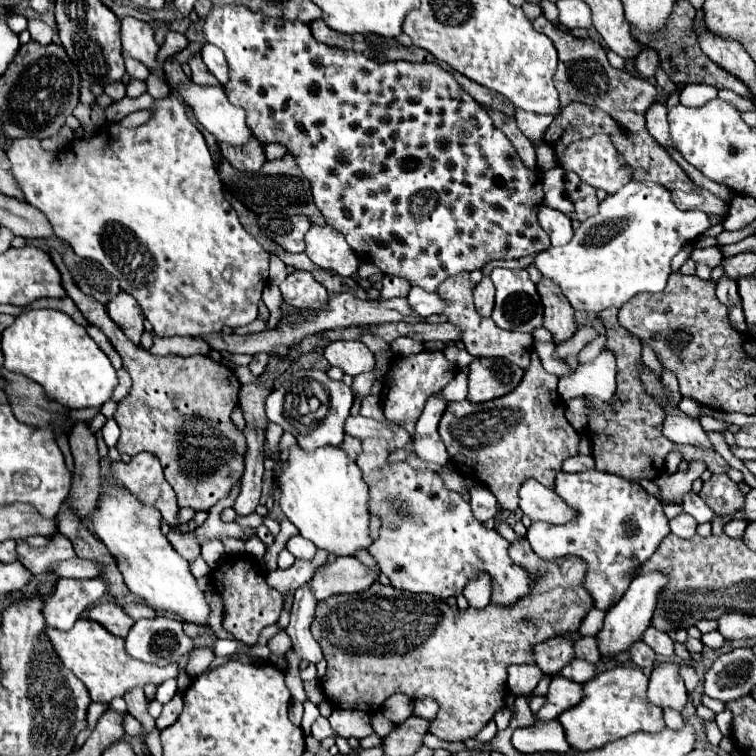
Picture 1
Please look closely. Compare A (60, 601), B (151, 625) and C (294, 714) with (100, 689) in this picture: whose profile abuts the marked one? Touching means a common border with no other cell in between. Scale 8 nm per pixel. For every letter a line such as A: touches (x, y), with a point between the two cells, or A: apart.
A: touches (63, 630)
B: touches (144, 660)
C: apart

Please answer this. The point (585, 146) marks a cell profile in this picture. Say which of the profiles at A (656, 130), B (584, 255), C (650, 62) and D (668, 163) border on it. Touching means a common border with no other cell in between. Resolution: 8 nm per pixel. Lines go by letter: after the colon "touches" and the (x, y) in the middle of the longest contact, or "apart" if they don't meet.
A: apart
B: touches (621, 188)
C: apart
D: touches (623, 156)

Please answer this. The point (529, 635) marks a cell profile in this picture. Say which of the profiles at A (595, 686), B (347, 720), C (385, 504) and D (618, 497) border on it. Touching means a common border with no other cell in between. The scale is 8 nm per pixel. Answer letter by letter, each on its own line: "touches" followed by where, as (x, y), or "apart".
A: apart
B: touches (353, 709)
C: touches (523, 570)
D: touches (561, 559)

